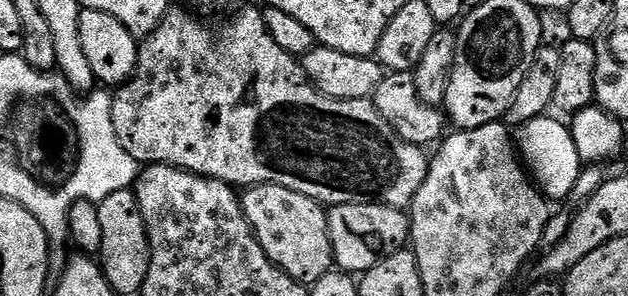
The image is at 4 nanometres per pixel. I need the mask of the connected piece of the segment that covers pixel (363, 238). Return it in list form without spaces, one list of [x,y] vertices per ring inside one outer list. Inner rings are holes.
[[[335,204],[328,212],[330,241],[334,251],[334,264],[343,272],[361,274],[372,270],[386,256],[401,252],[410,244],[410,218],[403,209],[389,208],[386,204]]]

